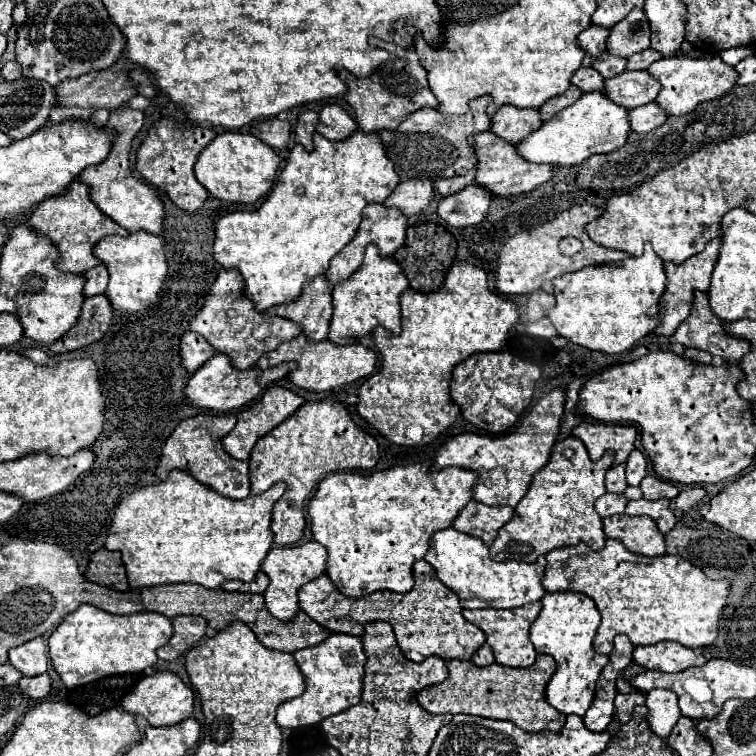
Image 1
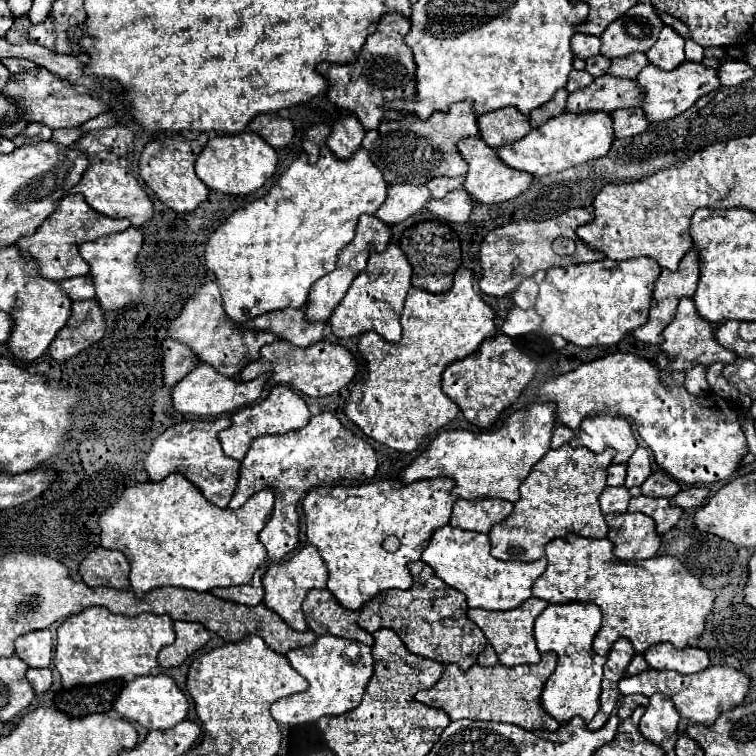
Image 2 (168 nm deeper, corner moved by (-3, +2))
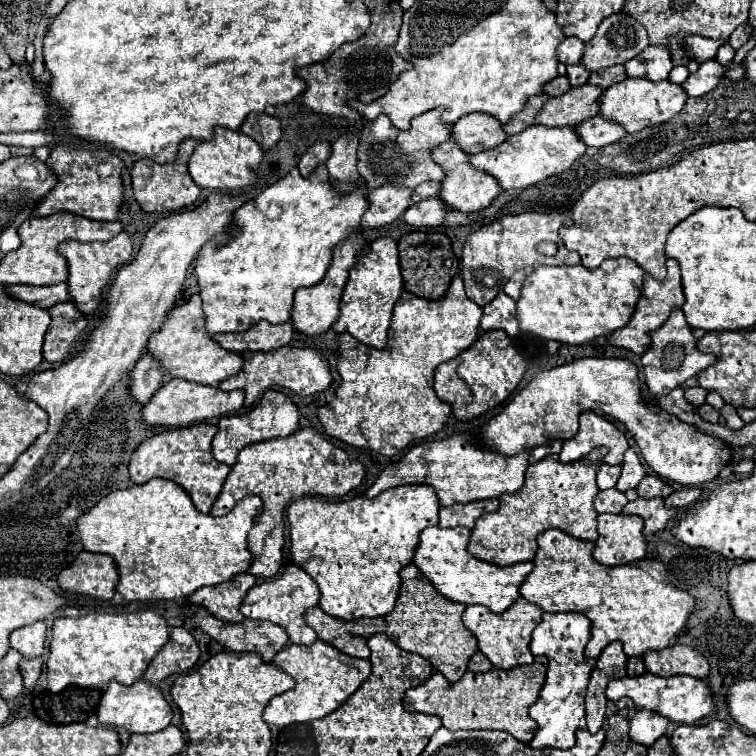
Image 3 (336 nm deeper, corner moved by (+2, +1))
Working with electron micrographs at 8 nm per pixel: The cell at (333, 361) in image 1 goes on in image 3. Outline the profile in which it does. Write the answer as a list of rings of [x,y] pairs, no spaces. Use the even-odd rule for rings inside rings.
[[[279,347],[275,351],[263,353],[263,351],[255,351],[255,353],[247,353],[245,357],[245,365],[243,369],[225,379],[219,389],[223,391],[233,391],[233,389],[241,389],[245,391],[245,407],[251,407],[257,399],[257,395],[263,395],[269,389],[275,387],[285,387],[301,397],[307,395],[315,395],[315,393],[323,393],[331,387],[333,377],[331,377],[331,369],[329,369],[329,359],[323,351],[313,349],[313,347]]]

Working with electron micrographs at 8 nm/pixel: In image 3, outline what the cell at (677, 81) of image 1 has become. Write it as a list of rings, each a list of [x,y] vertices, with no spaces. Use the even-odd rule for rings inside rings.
[[[627,77],[621,83],[611,85],[605,89],[601,97],[601,115],[621,123],[629,133],[635,133],[649,125],[659,125],[663,121],[669,121],[673,115],[677,115],[687,103],[687,93],[681,85],[665,81],[649,81],[649,79],[631,79]]]

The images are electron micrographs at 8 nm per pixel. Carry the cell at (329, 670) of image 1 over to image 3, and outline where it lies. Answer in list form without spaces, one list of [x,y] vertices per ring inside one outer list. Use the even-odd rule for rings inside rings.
[[[317,639],[311,645],[291,643],[273,657],[273,663],[279,665],[285,673],[289,673],[297,681],[295,689],[273,697],[263,711],[263,721],[277,727],[323,719],[325,715],[339,709],[371,673],[369,659],[345,655],[339,649],[331,647],[329,643],[321,643],[321,639]]]

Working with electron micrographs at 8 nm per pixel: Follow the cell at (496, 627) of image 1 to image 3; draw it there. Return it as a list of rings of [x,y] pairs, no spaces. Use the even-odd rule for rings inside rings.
[[[519,597],[503,613],[493,613],[483,605],[469,605],[463,613],[463,623],[477,637],[479,651],[493,663],[493,667],[513,669],[517,665],[531,665],[533,663],[533,653],[529,649],[529,641],[531,641],[533,629],[541,621],[541,615],[543,615],[543,611],[535,603],[529,603],[527,599]]]

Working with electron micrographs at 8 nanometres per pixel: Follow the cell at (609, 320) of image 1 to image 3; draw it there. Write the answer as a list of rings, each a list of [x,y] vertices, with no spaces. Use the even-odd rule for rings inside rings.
[[[607,259],[597,269],[583,265],[537,267],[527,275],[517,301],[519,327],[541,339],[555,339],[569,345],[583,345],[597,337],[607,337],[625,327],[641,297],[645,271],[631,259]]]

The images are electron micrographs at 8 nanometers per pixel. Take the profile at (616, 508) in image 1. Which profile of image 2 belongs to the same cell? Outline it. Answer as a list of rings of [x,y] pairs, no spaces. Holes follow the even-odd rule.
[[[608,486],[600,494],[600,508],[602,508],[604,514],[626,512],[628,502],[630,502],[630,494],[628,494],[628,488],[624,488],[624,486],[618,486],[618,488],[610,488]]]

